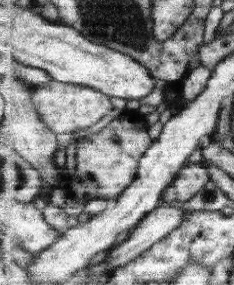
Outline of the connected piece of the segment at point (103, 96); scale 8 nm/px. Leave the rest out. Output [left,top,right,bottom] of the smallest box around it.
[34,78,116,134]

